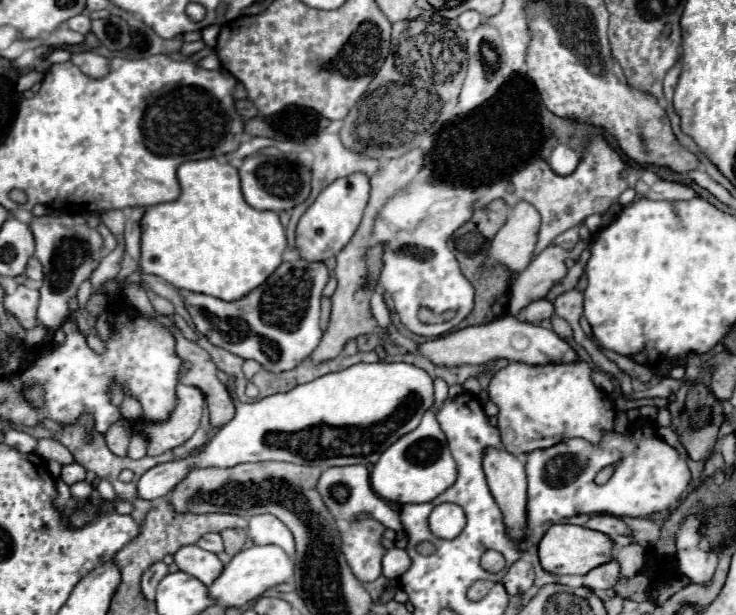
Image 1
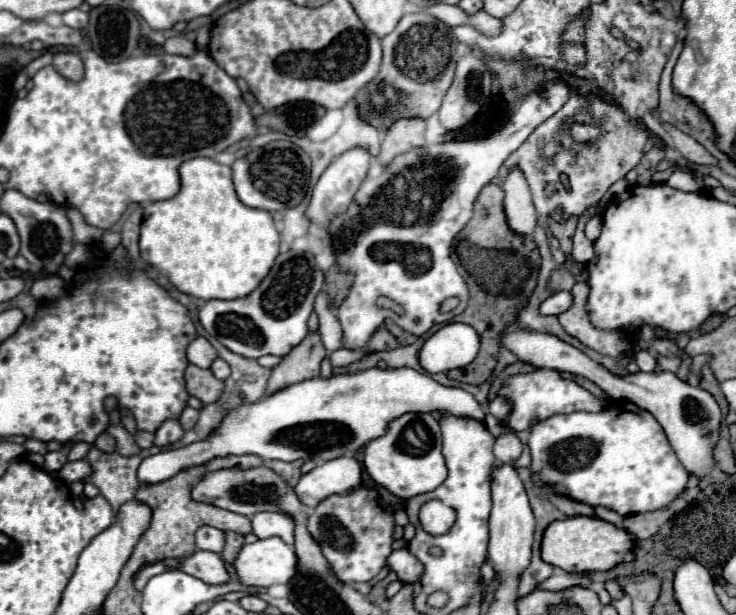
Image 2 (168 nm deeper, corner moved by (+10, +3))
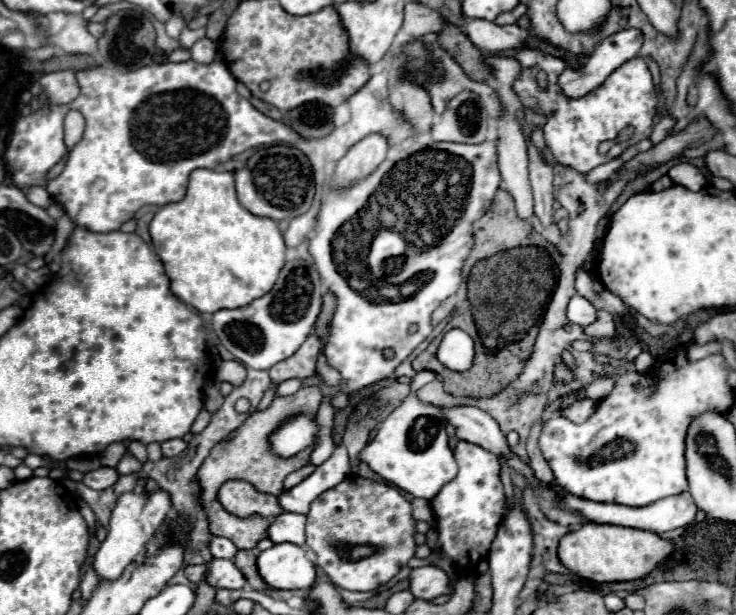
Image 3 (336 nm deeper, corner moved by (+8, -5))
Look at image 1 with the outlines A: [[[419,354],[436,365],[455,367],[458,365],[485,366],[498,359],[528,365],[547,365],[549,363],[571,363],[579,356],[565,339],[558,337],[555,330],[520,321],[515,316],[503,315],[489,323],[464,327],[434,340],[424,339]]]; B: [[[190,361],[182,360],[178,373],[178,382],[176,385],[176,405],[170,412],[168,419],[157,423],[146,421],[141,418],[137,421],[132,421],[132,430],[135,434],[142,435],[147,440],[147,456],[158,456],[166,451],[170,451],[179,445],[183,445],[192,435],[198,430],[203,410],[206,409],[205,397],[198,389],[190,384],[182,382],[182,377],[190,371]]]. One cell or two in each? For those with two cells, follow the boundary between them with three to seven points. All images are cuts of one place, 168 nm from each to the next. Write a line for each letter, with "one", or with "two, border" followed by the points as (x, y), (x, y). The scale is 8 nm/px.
A: one
B: one

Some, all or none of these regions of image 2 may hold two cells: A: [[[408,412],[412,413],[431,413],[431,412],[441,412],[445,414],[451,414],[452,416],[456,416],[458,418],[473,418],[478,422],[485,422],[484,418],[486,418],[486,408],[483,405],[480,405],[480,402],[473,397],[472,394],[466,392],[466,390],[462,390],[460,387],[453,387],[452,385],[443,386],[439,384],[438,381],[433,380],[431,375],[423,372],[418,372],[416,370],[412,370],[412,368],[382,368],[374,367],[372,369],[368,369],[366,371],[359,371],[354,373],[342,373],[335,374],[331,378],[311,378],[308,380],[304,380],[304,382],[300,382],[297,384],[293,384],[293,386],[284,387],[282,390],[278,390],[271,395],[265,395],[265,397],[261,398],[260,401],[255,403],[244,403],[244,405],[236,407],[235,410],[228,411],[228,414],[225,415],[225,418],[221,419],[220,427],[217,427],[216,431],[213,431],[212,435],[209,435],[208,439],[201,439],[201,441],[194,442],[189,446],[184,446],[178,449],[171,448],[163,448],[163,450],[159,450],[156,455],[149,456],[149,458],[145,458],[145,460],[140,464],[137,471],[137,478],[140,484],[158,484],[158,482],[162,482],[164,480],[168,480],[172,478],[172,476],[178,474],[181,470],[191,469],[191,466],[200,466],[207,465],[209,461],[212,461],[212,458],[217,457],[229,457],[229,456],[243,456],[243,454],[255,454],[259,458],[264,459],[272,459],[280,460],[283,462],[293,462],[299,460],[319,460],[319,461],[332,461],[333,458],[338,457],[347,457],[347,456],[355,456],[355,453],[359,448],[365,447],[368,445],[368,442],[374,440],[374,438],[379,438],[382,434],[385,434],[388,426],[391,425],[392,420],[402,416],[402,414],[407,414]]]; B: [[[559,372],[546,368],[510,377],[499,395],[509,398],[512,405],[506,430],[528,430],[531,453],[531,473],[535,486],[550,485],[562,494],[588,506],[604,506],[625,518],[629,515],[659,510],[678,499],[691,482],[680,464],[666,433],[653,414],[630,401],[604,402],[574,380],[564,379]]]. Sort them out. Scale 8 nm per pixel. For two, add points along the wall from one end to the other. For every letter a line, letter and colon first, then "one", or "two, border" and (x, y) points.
A: one
B: two, border (606, 402), (601, 410), (595, 412), (579, 410), (555, 413), (538, 421), (530, 431)

